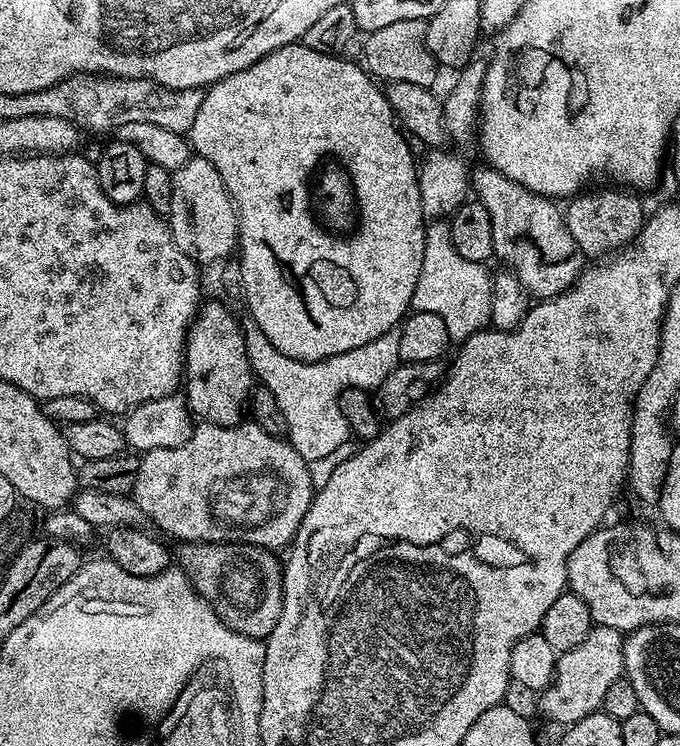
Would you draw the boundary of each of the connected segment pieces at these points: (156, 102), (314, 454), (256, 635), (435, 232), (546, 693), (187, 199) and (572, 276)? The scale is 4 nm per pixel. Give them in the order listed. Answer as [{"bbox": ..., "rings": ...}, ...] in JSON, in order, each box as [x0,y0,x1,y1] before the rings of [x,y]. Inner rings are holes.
[{"bbox":[18,73,203,135],"rings":[[[91,73],[68,76],[62,82],[46,90],[18,95],[18,117],[66,118],[78,128],[94,132],[110,132],[124,124],[133,122],[152,123],[162,128],[185,135],[191,131],[203,91],[191,88],[182,92],[169,91],[168,100],[156,97],[157,89],[151,81],[143,79],[122,79],[120,77],[99,77]]]},{"bbox":[239,314,401,462],"rings":[[[244,314],[239,317],[240,328],[244,332],[244,345],[248,361],[252,367],[255,379],[270,394],[274,394],[274,399],[278,402],[278,410],[282,410],[282,418],[286,422],[288,431],[286,439],[288,443],[302,454],[302,458],[309,462],[324,460],[327,456],[332,456],[347,440],[350,440],[348,423],[340,409],[340,396],[351,388],[362,388],[365,390],[375,390],[386,382],[386,377],[401,364],[400,358],[400,333],[393,330],[382,334],[382,338],[374,338],[374,342],[366,342],[366,346],[358,346],[358,350],[346,350],[346,354],[334,354],[325,360],[299,360],[290,358],[262,334],[262,330],[254,322],[254,318]]]},{"bbox":[174,542,284,640],"rings":[[[225,542],[222,544],[185,544],[175,549],[174,560],[184,573],[191,578],[197,592],[203,596],[225,624],[236,632],[252,636],[255,640],[264,640],[274,630],[282,614],[284,597],[284,570],[282,560],[275,551],[259,548],[257,544]]]},{"bbox":[411,219,492,344],"rings":[[[433,219],[424,230],[422,271],[418,276],[414,296],[411,299],[413,311],[434,313],[446,325],[449,339],[456,344],[468,340],[474,333],[483,331],[490,324],[492,276],[484,264],[468,262],[458,254],[450,240],[450,226],[447,219]]]},{"bbox":[538,626,624,726],"rings":[[[593,626],[583,633],[582,638],[577,639],[573,648],[559,653],[552,683],[538,696],[541,717],[565,726],[580,723],[582,718],[605,707],[604,699],[612,684],[618,683],[624,675],[624,636],[613,628]]]},{"bbox":[170,155,240,266],"rings":[[[193,155],[180,169],[172,172],[172,182],[170,227],[178,250],[200,266],[216,264],[231,252],[233,255],[238,248],[240,226],[236,223],[236,205],[232,203],[218,170],[201,156]]]},{"bbox":[470,166,584,299],"rings":[[[483,166],[470,176],[475,199],[486,206],[490,227],[494,230],[494,252],[535,299],[560,296],[570,288],[584,269],[584,257],[564,221],[564,213],[547,196],[526,190],[491,166]]]}]

